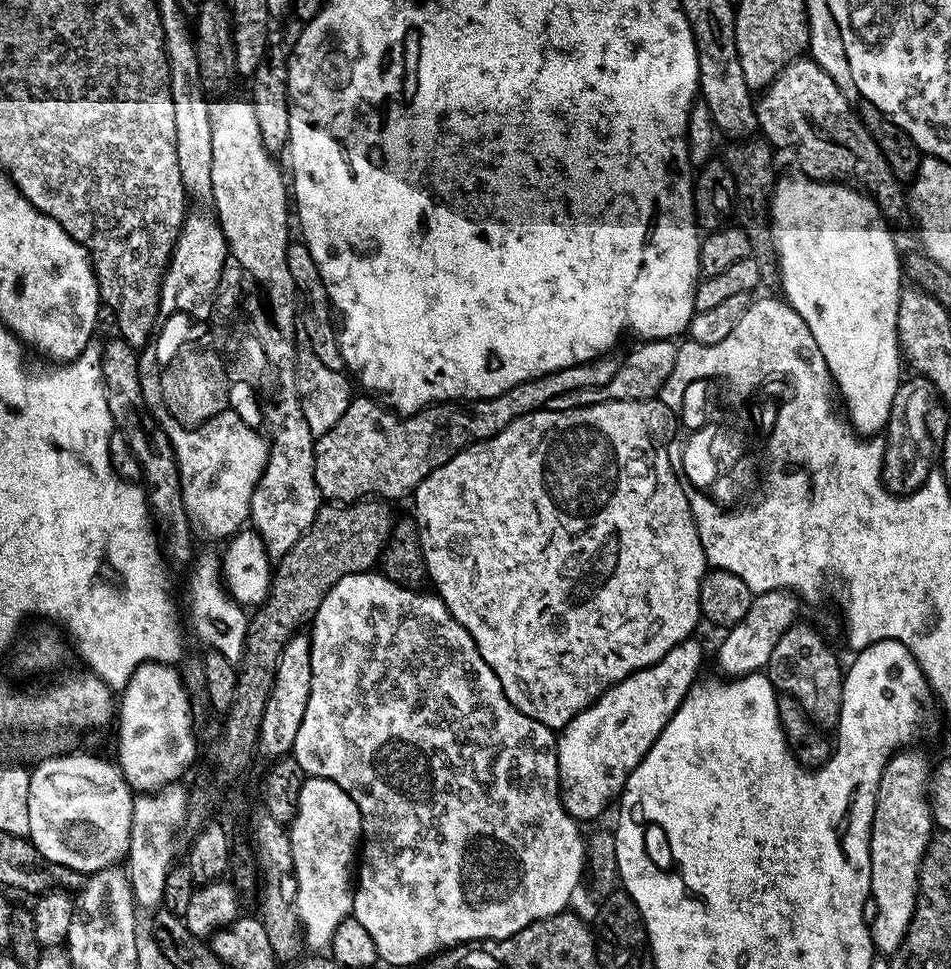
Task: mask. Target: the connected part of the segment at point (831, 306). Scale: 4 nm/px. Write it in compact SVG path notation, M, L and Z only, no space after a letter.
M803 174L796 176L781 175L777 179L776 187L772 190L770 201L770 237L774 249L775 259L778 261L780 272L779 291L782 290L783 299L806 322L810 334L814 334L814 342L818 342L818 350L822 350L822 358L826 358L828 372L832 375L832 383L835 391L844 399L848 407L847 419L853 429L861 437L869 438L875 434L883 433L888 427L890 418L890 406L894 406L894 394L902 382L900 376L900 364L902 365L902 353L900 351L900 339L898 338L898 302L900 301L900 289L902 287L902 252L896 249L896 240L892 237L889 221L885 219L875 200L867 192L856 186L849 186L844 182L825 182L813 180Z

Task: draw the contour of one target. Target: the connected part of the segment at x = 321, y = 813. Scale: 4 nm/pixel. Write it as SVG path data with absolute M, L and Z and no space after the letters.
M310 776L303 781L297 796L296 817L286 831L292 851L292 874L296 878L296 918L300 921L303 943L327 949L334 930L352 916L354 865L362 840L360 811L342 786L321 776Z

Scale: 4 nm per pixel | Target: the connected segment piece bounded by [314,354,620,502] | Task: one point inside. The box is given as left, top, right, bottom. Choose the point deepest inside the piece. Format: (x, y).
(371, 451)

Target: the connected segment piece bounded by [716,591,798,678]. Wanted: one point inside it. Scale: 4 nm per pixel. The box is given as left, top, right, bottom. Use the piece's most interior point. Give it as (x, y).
(747, 646)

